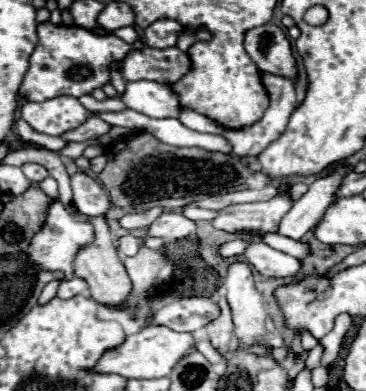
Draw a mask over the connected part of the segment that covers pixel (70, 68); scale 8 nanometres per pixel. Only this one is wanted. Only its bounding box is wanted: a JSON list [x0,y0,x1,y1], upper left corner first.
[18,22,132,102]

